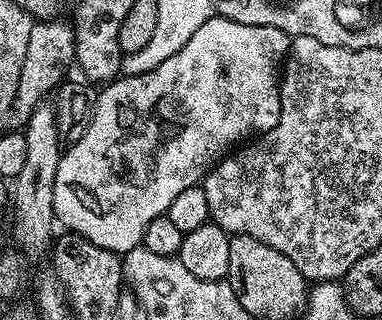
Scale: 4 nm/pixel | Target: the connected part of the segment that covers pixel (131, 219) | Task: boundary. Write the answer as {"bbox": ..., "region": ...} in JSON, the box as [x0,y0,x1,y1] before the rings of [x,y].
{"bbox":[52,17,291,253],"region":[[[211,17],[208,21],[204,21],[204,25],[200,25],[200,29],[196,29],[192,41],[188,41],[188,45],[180,49],[180,53],[175,53],[173,57],[168,57],[168,61],[156,65],[154,71],[139,75],[122,75],[107,82],[98,91],[94,116],[84,137],[80,137],[80,141],[69,144],[60,157],[60,165],[56,165],[56,181],[52,192],[53,218],[57,222],[59,219],[66,226],[63,228],[67,232],[84,237],[92,241],[92,245],[100,245],[115,253],[125,253],[133,247],[141,247],[144,229],[148,229],[153,219],[164,214],[164,209],[172,205],[172,200],[178,194],[184,193],[184,189],[189,187],[199,186],[205,180],[207,171],[211,171],[215,163],[225,159],[232,149],[249,140],[251,136],[257,137],[263,131],[272,129],[276,121],[280,121],[280,68],[286,62],[286,54],[290,52],[290,40],[291,36],[275,27],[240,25],[231,19]]]}

